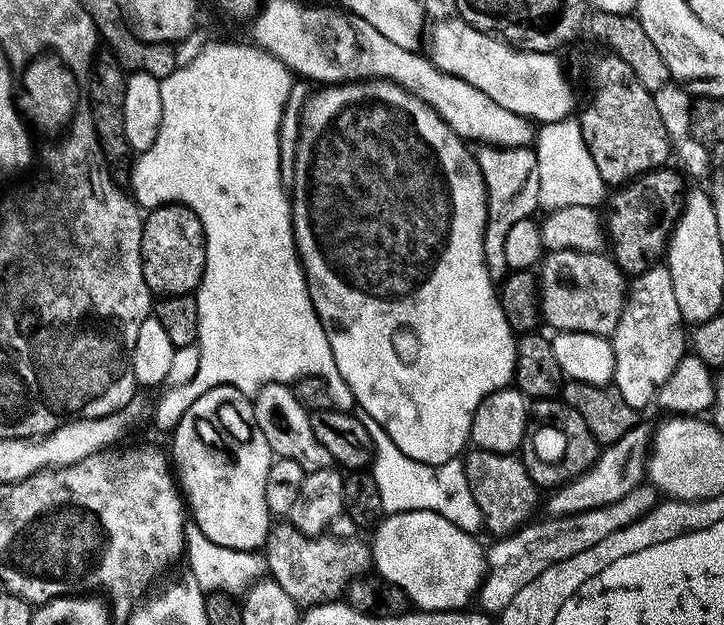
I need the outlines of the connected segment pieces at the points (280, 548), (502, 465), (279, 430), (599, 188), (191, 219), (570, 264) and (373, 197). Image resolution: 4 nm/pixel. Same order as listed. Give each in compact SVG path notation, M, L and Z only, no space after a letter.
M278 522L269 529L264 543L265 550L271 579L299 606L315 606L337 601L354 579L361 579L373 567L371 545L366 540L362 541L359 537L338 538L331 534L306 535L290 522Z
M476 448L463 457L464 477L472 495L471 503L480 511L484 524L493 532L493 537L512 535L525 523L528 511L536 504L538 485L528 472L528 466L519 455L506 452L491 452Z
M287 383L262 385L254 395L252 409L258 430L266 434L266 442L270 442L272 451L277 457L290 458L298 462L304 467L305 473L333 467L331 454L314 436L308 409L298 402L295 391Z
M565 118L545 123L539 129L538 142L535 145L536 165L538 166L538 198L540 208L551 210L566 206L586 206L591 208L599 205L603 198L606 185L598 174L598 166L594 166L594 158L590 158L590 150L580 133L580 125L575 119Z
M183 206L151 209L143 217L142 274L148 287L161 297L186 296L195 293L206 266L206 242L202 222Z
M561 248L549 251L543 257L539 265L540 274L538 272L538 301L539 312L545 325L548 323L556 332L585 332L605 338L611 337L618 322L624 317L626 293L630 284L627 279L624 281L625 269L617 264L611 255L604 255L603 251L575 252L573 248Z
M360 82L355 86L343 83L325 88L328 89L325 92L317 91L303 108L297 158L294 172L290 175L293 238L296 240L296 254L308 296L330 342L338 374L342 374L350 386L353 401L358 406L360 404L365 412L363 415L368 420L372 419L375 427L383 428L402 454L423 464L445 464L465 451L464 443L469 443L472 434L472 415L482 398L486 398L489 392L509 387L516 375L518 336L506 320L497 285L492 285L492 276L484 261L484 228L488 225L488 194L484 187L484 175L480 172L473 149L468 149L471 147L465 139L456 134L429 104L397 84Z

